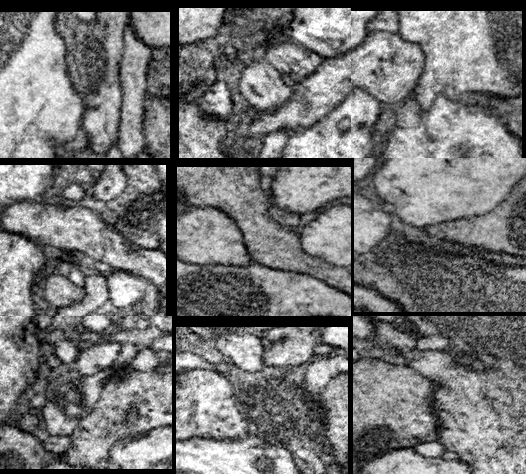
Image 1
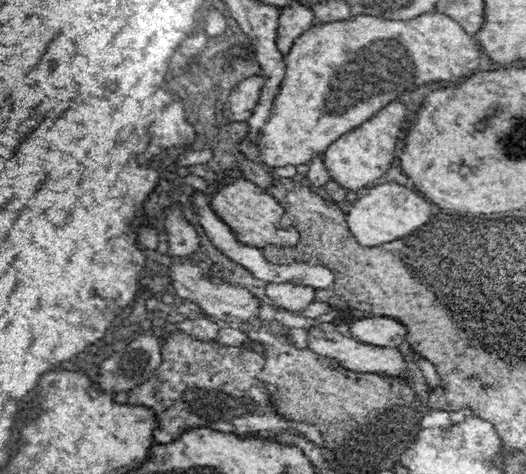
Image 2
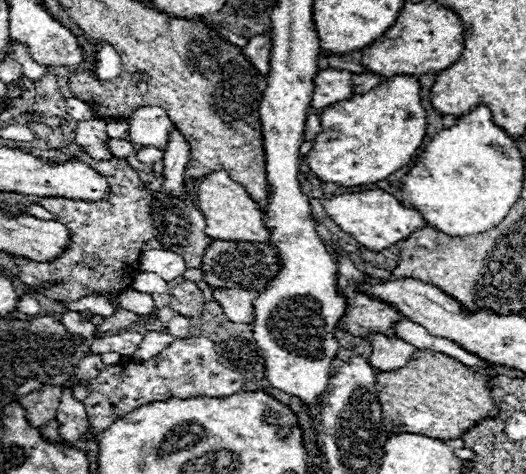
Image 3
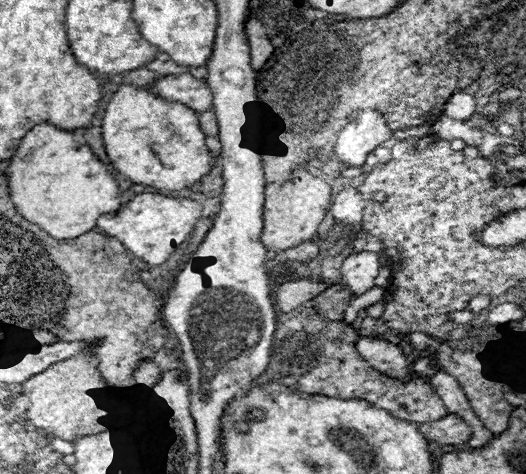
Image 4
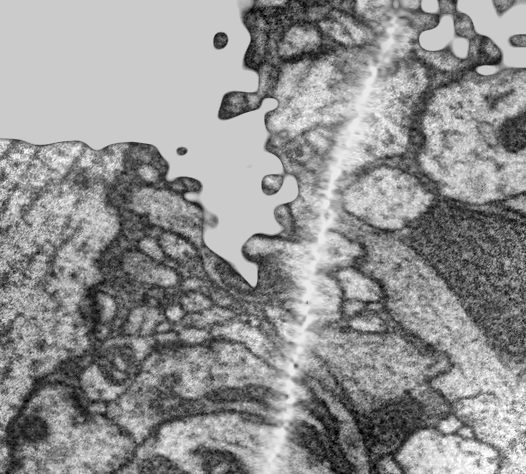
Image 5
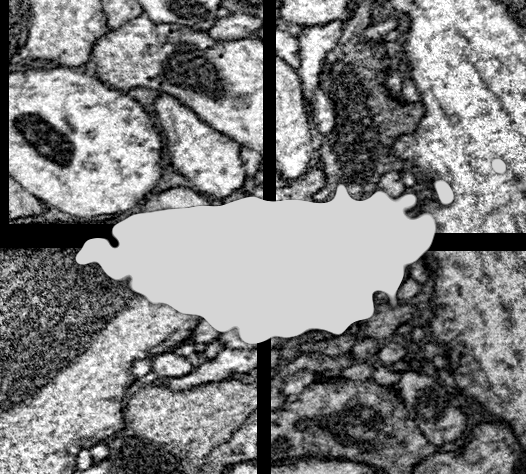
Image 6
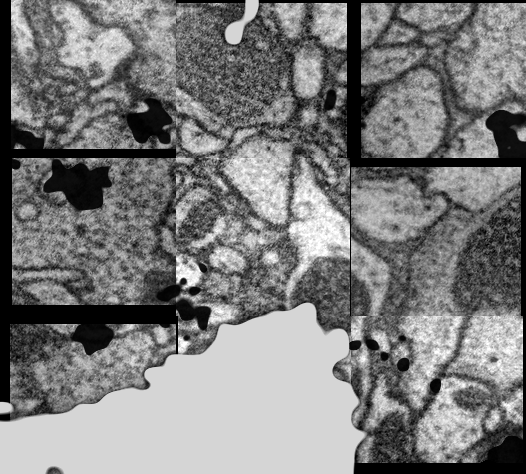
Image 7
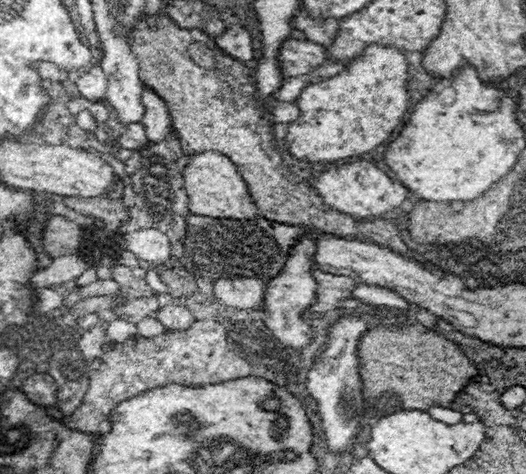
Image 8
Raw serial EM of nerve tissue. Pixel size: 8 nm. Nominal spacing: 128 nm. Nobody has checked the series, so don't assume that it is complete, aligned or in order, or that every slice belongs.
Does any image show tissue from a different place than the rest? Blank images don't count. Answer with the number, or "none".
none

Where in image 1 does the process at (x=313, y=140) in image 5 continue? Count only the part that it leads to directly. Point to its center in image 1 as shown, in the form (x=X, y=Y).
(x=273, y=149)

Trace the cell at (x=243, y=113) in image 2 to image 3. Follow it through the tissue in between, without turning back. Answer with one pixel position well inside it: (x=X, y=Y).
(x=258, y=51)

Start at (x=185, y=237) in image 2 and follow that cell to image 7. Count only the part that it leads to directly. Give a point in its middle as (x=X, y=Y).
(x=188, y=271)

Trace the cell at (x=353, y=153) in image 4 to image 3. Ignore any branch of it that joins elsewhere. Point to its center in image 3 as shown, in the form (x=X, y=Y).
(x=149, y=126)

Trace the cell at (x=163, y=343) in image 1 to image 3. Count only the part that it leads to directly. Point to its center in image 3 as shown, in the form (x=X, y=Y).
(x=100, y=306)

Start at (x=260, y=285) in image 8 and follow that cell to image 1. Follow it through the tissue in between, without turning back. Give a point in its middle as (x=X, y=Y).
(x=245, y=352)

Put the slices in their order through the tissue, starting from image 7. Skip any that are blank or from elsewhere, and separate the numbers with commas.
7, 4, 3, 8, 1, 5, 6, 2

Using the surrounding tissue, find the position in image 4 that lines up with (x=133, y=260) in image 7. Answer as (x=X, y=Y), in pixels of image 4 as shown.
(x=432, y=287)

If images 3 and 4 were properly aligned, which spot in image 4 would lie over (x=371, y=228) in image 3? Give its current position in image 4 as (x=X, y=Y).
(x=154, y=228)

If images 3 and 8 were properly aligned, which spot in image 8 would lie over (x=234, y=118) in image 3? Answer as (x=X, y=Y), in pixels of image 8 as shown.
(x=219, y=100)

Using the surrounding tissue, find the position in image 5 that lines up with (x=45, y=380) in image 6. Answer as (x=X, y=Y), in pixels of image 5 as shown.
(x=500, y=341)

